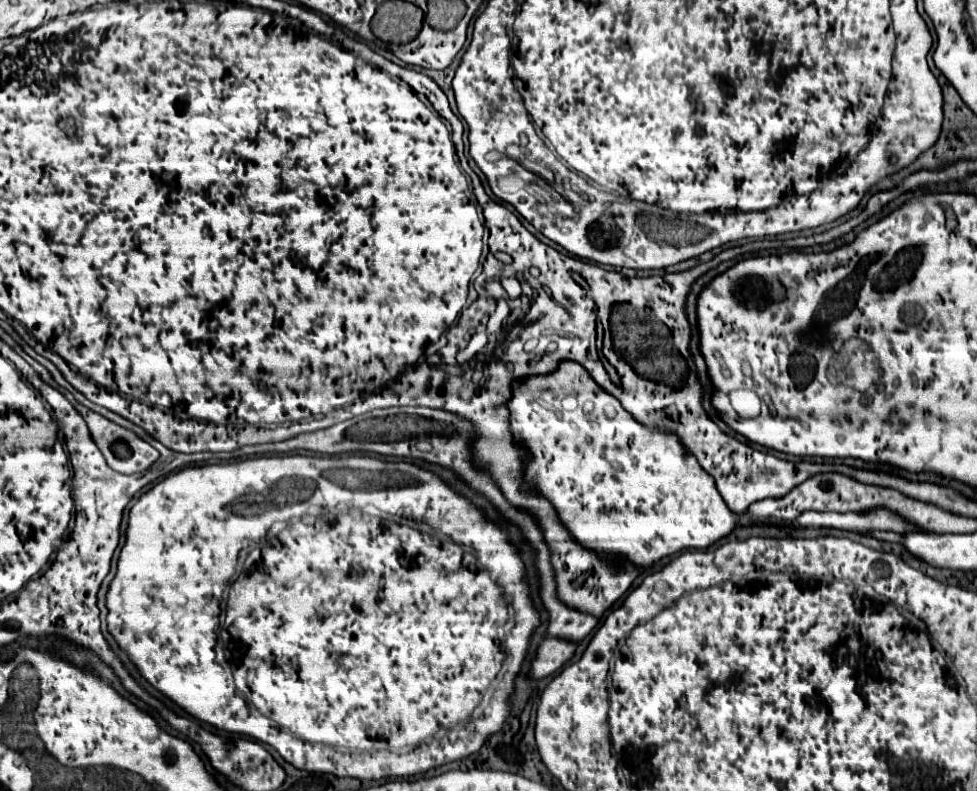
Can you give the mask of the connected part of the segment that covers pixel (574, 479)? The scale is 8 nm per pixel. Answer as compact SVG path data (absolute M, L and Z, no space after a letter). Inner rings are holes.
M563 361L551 375L517 383L509 409L515 441L533 453L533 461L525 473L527 485L539 489L555 505L571 535L581 545L597 551L603 559L625 557L635 565L651 567L661 557L677 551L709 547L729 535L737 525L751 525L755 521L749 515L737 517L727 509L715 489L713 477L699 469L695 457L685 455L683 445L673 433L639 425L619 401L601 389L575 361ZM567 399L575 399L575 407L567 405Z

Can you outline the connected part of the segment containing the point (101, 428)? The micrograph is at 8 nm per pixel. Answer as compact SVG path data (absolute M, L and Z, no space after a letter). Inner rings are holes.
M79 403L77 411L87 421L93 441L101 449L111 469L119 473L139 473L149 469L159 459L159 453L155 453L155 449L147 445L143 439L139 439L133 431L113 425L113 421L101 417L99 413Z

